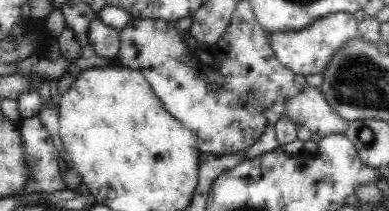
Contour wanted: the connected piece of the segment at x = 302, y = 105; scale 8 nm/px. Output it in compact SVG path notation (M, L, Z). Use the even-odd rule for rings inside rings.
M317 87L305 88L294 97L275 101L269 108L261 110L261 113L269 126L288 114L296 124L305 124L312 134L320 138L331 134L346 136L348 130L349 122L339 117Z

